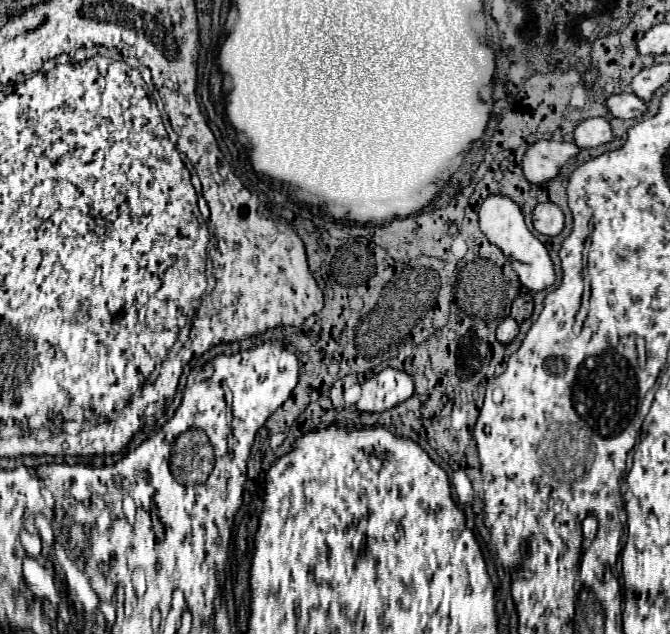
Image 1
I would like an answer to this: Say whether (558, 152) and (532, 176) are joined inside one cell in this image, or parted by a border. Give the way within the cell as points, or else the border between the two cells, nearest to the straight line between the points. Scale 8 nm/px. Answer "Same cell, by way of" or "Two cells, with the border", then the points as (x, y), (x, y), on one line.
Same cell, by way of (548, 168)

